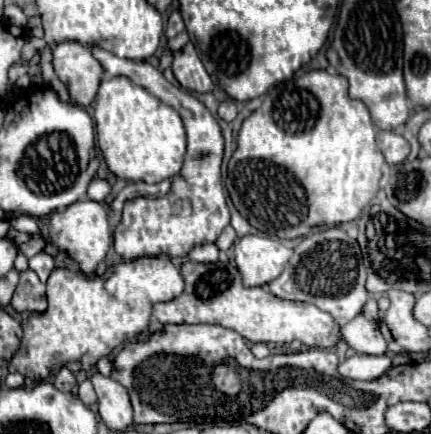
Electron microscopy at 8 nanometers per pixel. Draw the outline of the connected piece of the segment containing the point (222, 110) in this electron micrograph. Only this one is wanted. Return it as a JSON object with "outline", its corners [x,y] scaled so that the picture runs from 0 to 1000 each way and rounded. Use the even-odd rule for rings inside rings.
{"outline":[[[538,228],[510,237],[510,247],[506,247],[506,270],[515,270],[520,279],[543,279],[548,265],[552,265],[552,247],[548,247],[548,237],[543,237]]]}

